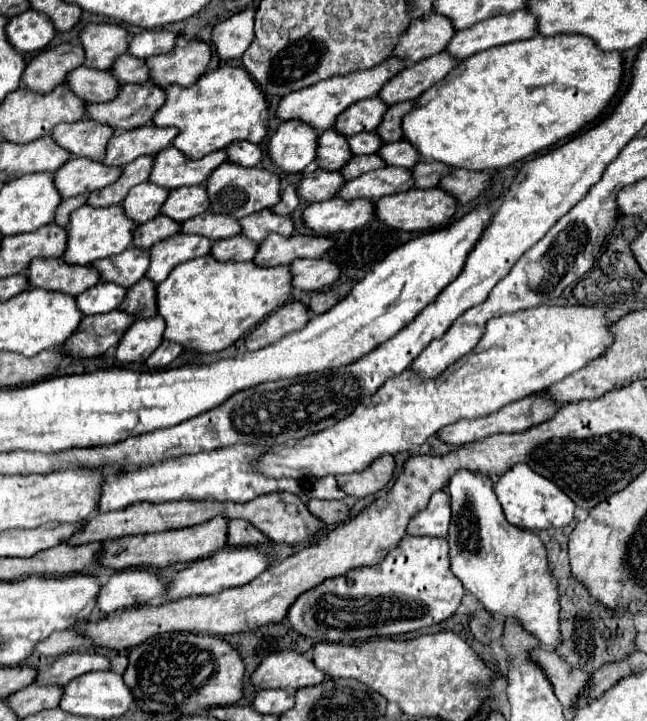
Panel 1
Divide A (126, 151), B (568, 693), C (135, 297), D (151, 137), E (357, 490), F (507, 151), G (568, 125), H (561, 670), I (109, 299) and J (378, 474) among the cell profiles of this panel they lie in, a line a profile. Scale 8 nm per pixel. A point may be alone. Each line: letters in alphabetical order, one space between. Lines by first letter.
A D
B H
C
E J
F G
I

